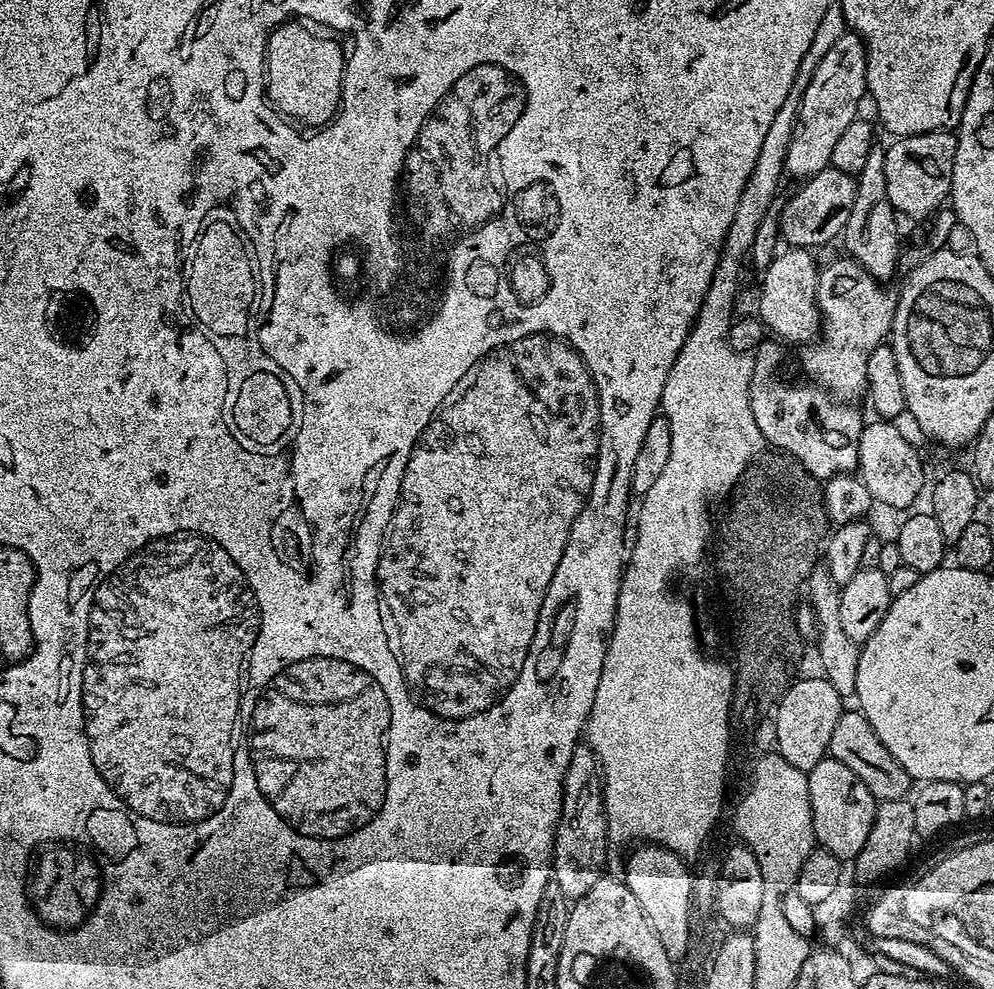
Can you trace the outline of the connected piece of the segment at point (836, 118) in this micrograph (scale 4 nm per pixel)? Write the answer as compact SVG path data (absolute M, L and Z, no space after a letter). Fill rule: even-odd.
M846 30L842 34L842 38L838 38L838 42L834 42L834 46L830 46L830 51L823 56L822 62L818 62L818 66L810 78L810 86L806 86L806 90L802 94L802 102L798 106L794 130L790 134L790 146L786 150L786 162L784 163L784 171L789 177L807 178L818 174L822 169L831 165L838 137L844 133L846 126L850 126L850 122L854 122L861 115L860 103L866 100L868 91L867 61L868 51L864 45L864 39L857 32Z

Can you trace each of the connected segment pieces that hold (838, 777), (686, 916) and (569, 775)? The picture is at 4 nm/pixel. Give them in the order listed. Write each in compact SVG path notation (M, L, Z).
M831 758L818 762L818 766L809 770L808 789L816 844L837 856L842 862L855 861L862 846L866 846L866 838L870 838L870 830L874 826L878 803L876 797L870 794L866 782L862 782L862 778L854 774L854 770Z
M645 843L632 850L624 864L625 874L622 879L634 898L638 898L638 906L642 906L648 915L654 934L658 934L658 942L662 942L662 950L666 950L673 962L680 962L687 954L688 943L694 935L691 924L693 873L688 873L688 868L684 865L687 863L669 848Z
M578 746L570 758L570 764L566 766L564 789L562 790L562 810L558 818L556 837L554 838L554 846L552 847L552 880L559 886L562 890L562 894L569 902L575 902L578 898L582 898L582 894L586 894L586 890L593 888L594 882L598 882L600 877L605 875L606 868L604 868L604 863L608 860L608 848L610 849L610 841L608 838L608 823L606 822L606 814L604 813L604 785L600 774L600 764L596 760L596 753L593 752L591 748L587 746Z

